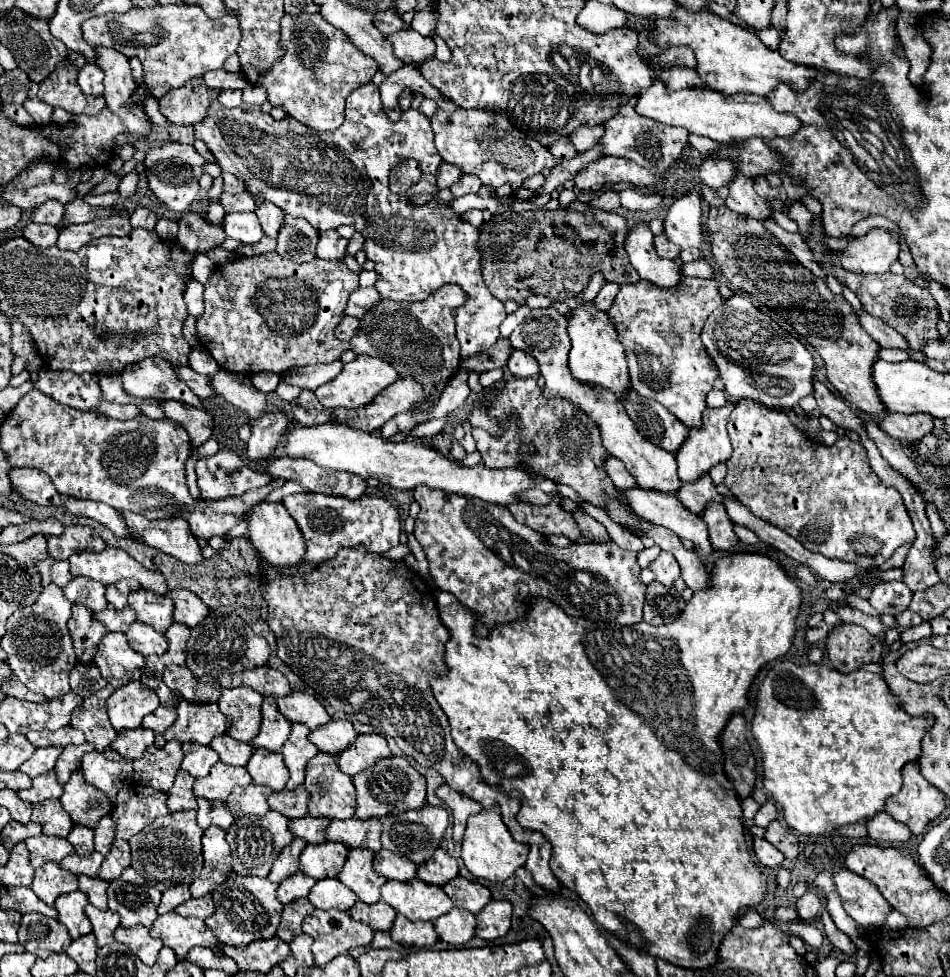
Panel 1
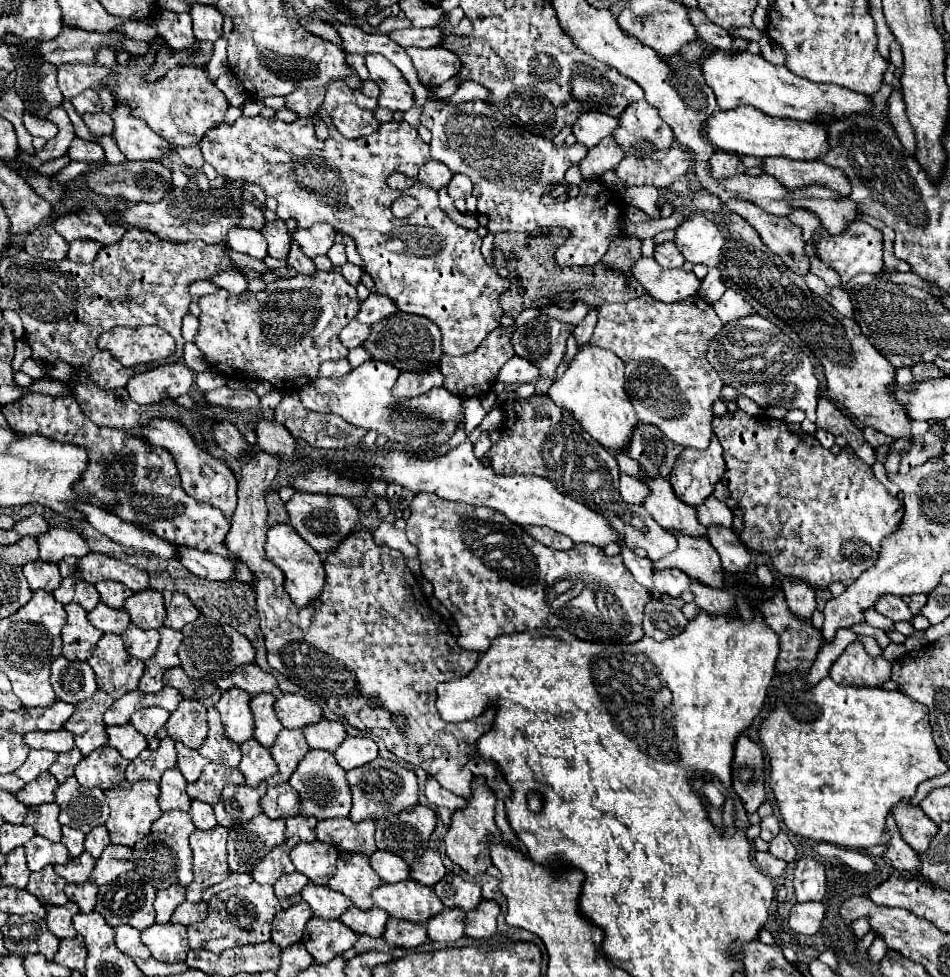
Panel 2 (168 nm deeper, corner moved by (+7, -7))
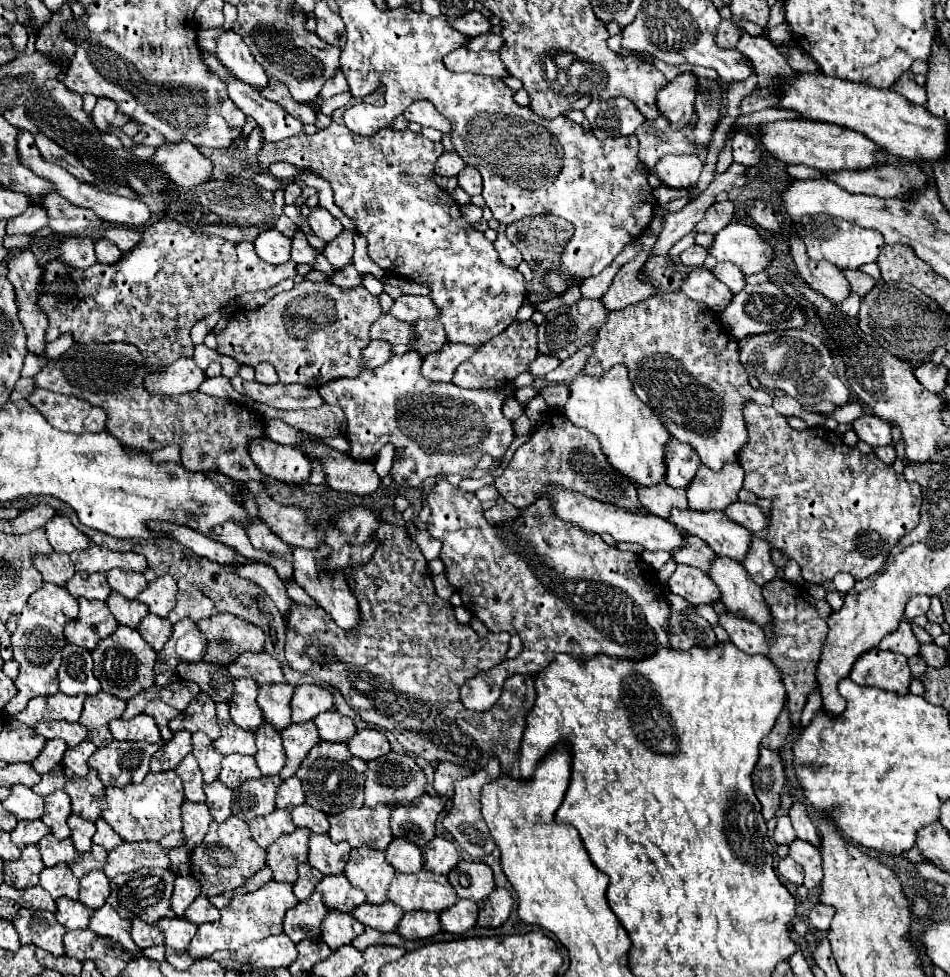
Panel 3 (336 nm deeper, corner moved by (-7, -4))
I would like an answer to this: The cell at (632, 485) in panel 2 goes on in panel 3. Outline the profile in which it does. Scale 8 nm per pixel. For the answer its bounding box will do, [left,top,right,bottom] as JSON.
[639,482,687,518]

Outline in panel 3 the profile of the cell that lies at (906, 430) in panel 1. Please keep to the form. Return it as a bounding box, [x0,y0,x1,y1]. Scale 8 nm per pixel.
[853,414,889,446]

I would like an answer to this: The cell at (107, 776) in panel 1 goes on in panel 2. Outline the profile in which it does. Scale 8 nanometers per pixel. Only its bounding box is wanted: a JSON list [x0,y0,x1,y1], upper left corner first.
[75,745,129,789]

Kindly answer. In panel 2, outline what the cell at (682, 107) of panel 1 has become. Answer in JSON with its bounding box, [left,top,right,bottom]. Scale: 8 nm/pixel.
[705,107,829,161]

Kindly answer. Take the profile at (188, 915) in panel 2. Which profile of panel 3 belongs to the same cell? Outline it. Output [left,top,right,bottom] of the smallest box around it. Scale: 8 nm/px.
[185,896,219,924]

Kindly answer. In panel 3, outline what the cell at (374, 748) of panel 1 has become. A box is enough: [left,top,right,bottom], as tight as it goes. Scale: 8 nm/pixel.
[347,730,391,760]

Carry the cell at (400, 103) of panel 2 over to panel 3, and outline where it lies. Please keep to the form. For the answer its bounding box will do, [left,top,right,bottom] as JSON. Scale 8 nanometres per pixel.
[403,102,451,134]

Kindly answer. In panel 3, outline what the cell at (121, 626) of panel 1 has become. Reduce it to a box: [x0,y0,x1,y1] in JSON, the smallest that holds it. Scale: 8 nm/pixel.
[107,592,149,628]

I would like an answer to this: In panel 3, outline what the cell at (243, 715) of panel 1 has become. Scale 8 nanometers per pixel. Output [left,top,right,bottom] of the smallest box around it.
[229,678,265,732]

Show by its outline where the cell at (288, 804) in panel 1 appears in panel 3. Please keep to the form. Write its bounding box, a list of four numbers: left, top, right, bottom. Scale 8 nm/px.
[277,776,305,808]

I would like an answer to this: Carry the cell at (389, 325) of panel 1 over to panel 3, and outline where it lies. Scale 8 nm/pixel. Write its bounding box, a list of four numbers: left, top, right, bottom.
[409,320,445,356]

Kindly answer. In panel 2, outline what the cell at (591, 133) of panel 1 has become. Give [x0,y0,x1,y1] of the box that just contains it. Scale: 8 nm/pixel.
[573,111,619,147]

